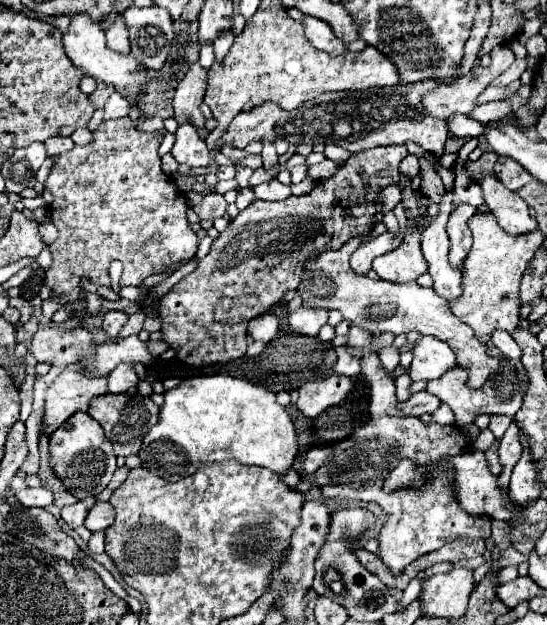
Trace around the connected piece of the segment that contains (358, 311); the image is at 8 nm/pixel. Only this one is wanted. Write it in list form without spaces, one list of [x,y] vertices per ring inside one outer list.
[[[352,238],[340,250],[322,252],[318,260],[310,260],[304,266],[304,274],[298,286],[302,304],[306,308],[340,310],[346,320],[350,320],[354,326],[368,330],[370,334],[382,334],[382,332],[402,334],[402,332],[418,330],[422,334],[448,342],[448,346],[454,350],[458,358],[458,364],[462,368],[468,368],[470,372],[468,384],[474,388],[480,388],[494,372],[494,368],[498,368],[500,360],[490,358],[486,354],[486,346],[478,342],[474,330],[466,326],[460,318],[456,318],[450,310],[450,302],[442,300],[432,288],[422,288],[416,282],[392,284],[392,282],[372,280],[368,276],[354,274],[350,268],[350,256],[362,244],[362,240],[364,238]]]

